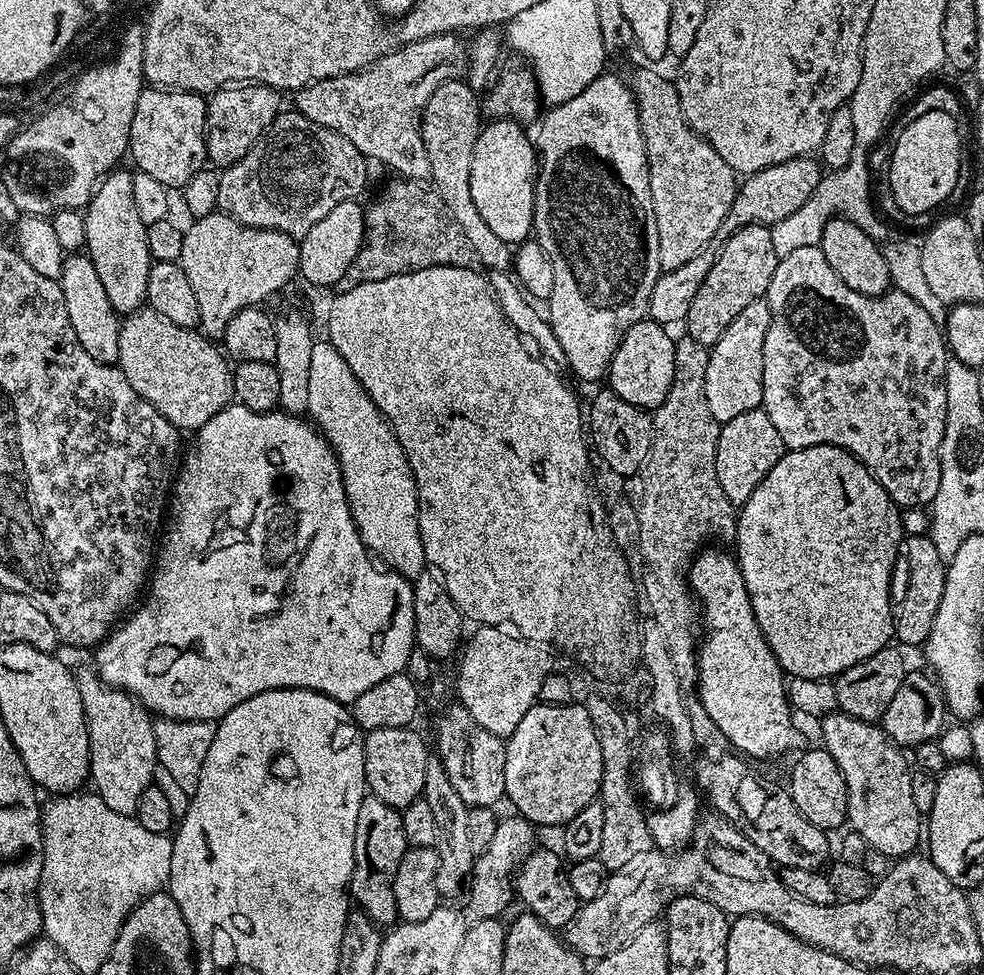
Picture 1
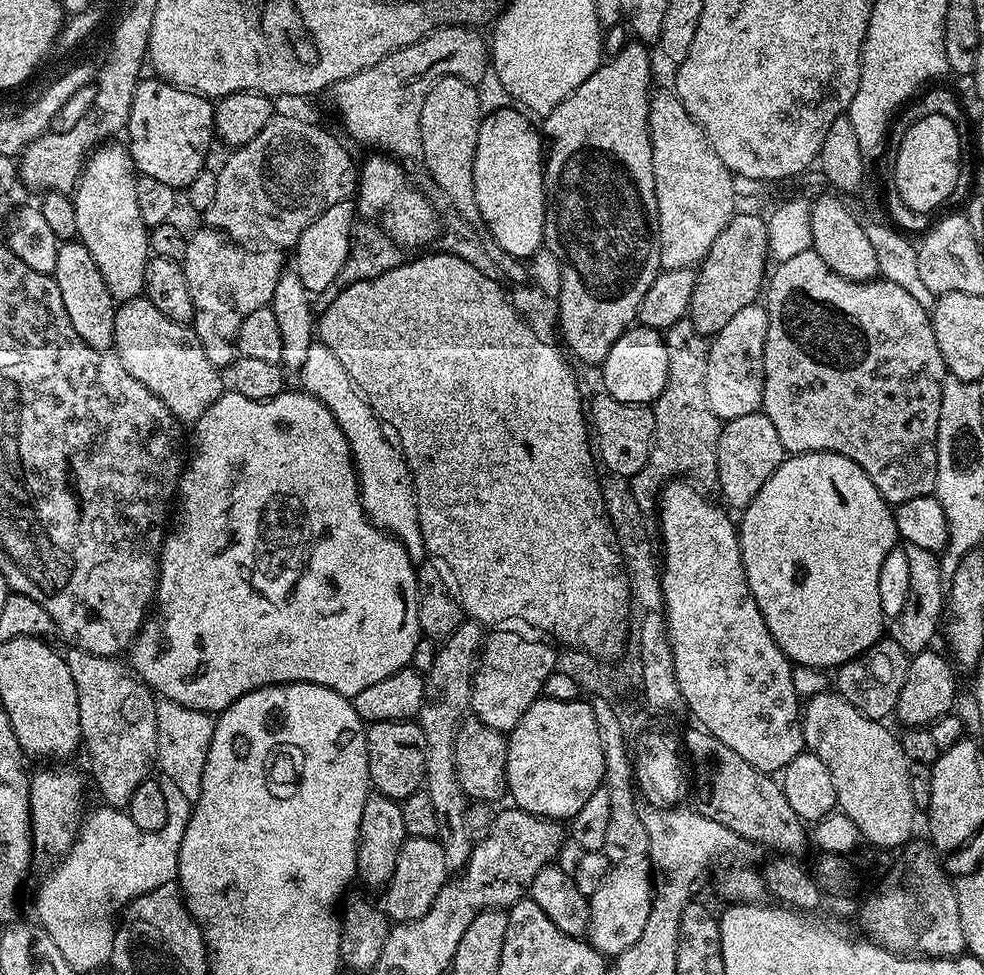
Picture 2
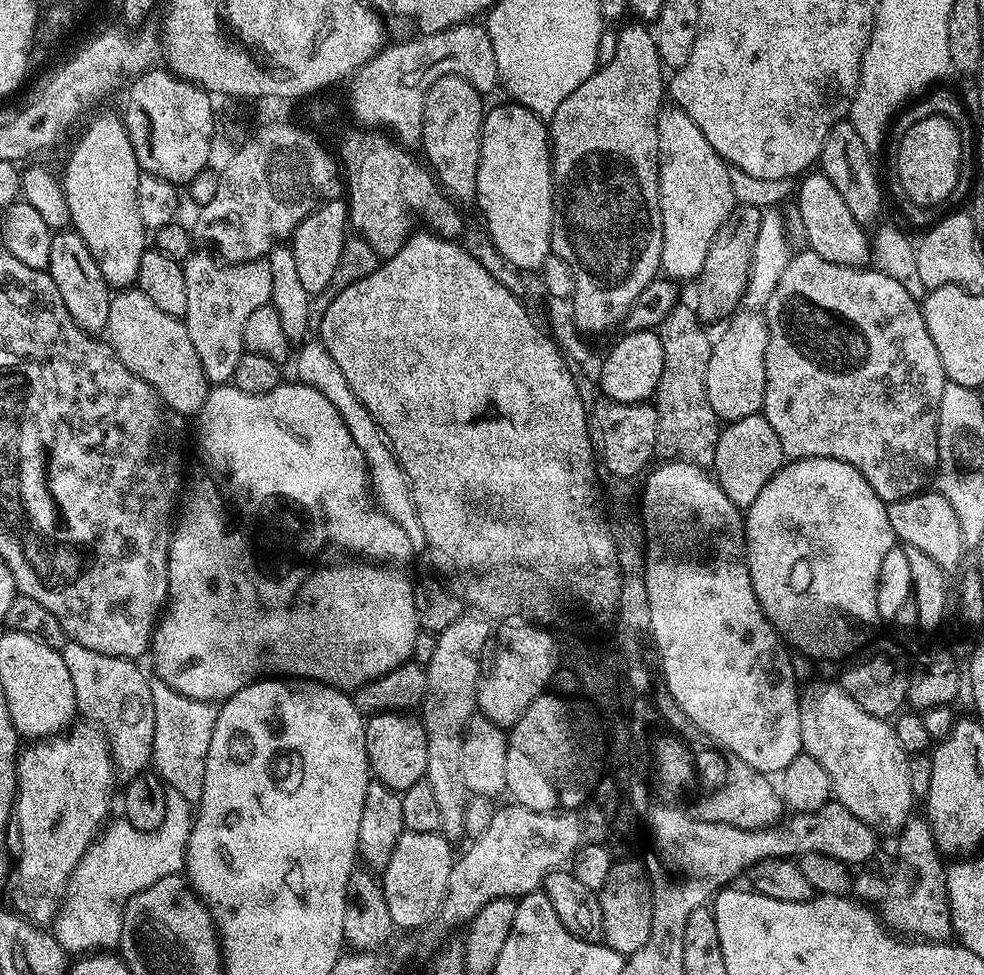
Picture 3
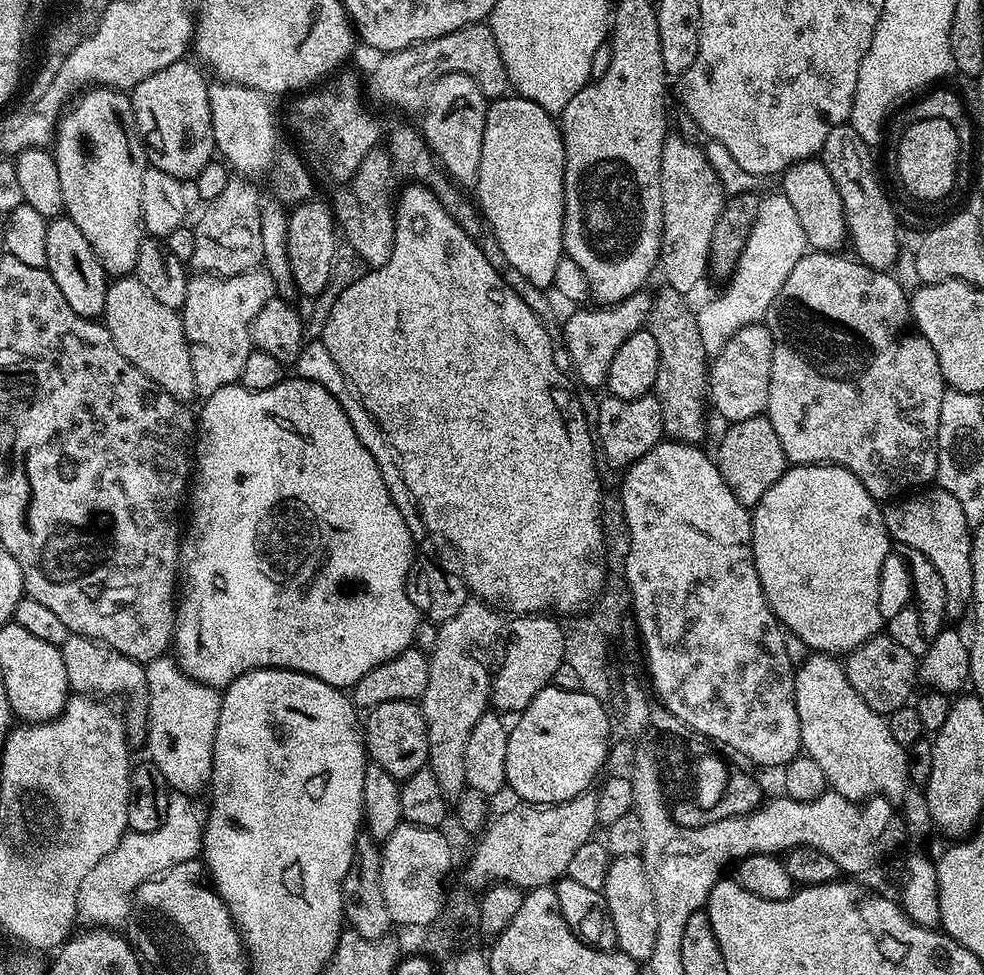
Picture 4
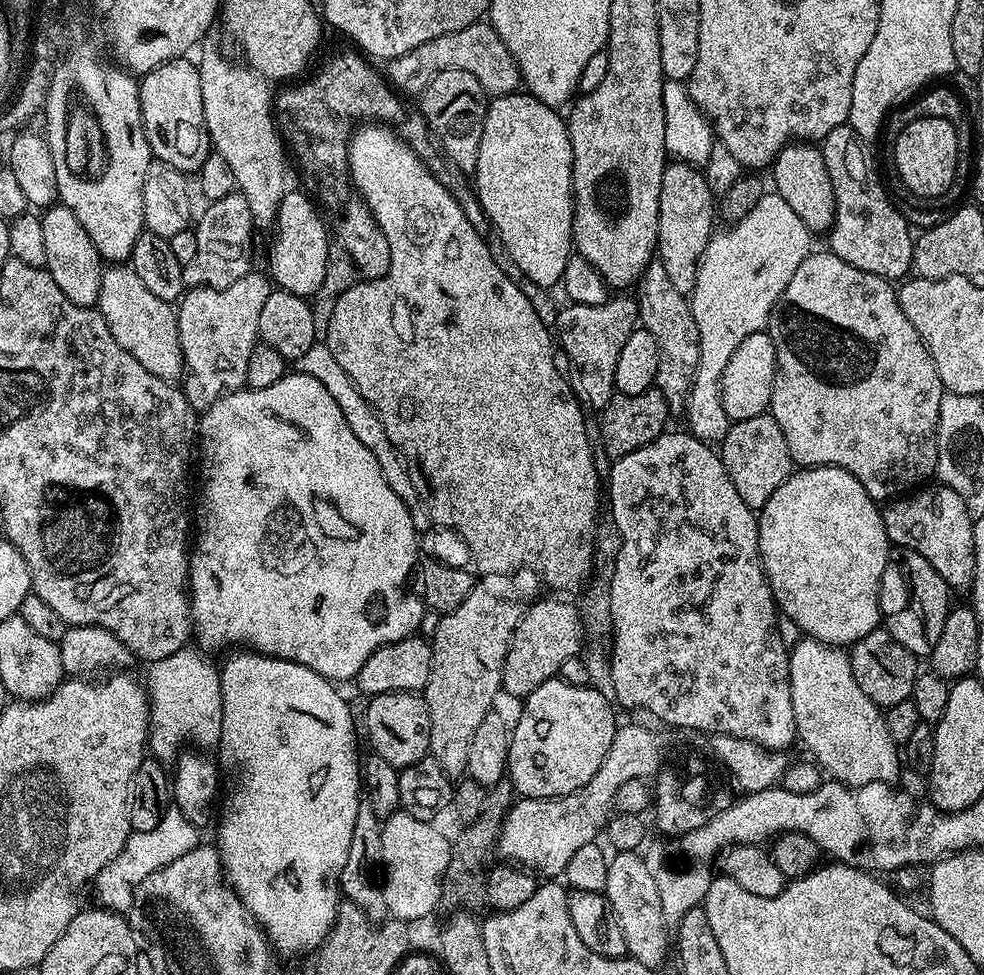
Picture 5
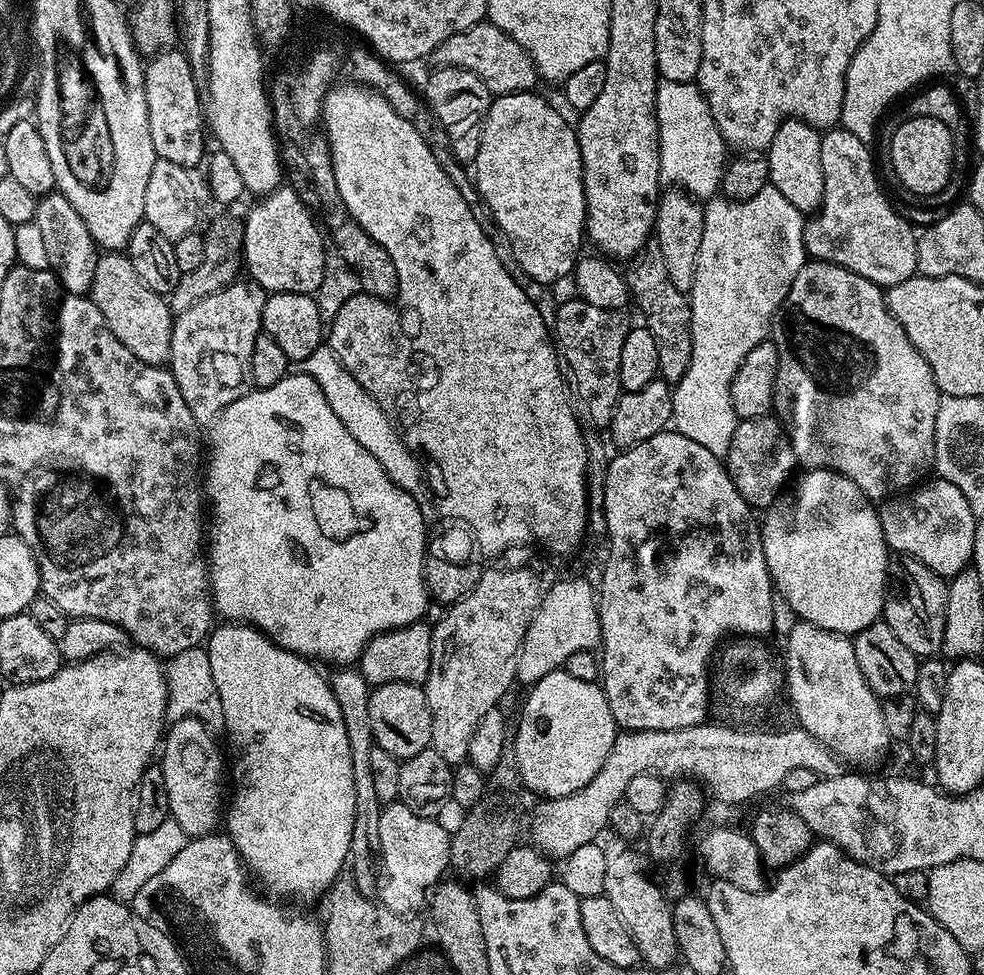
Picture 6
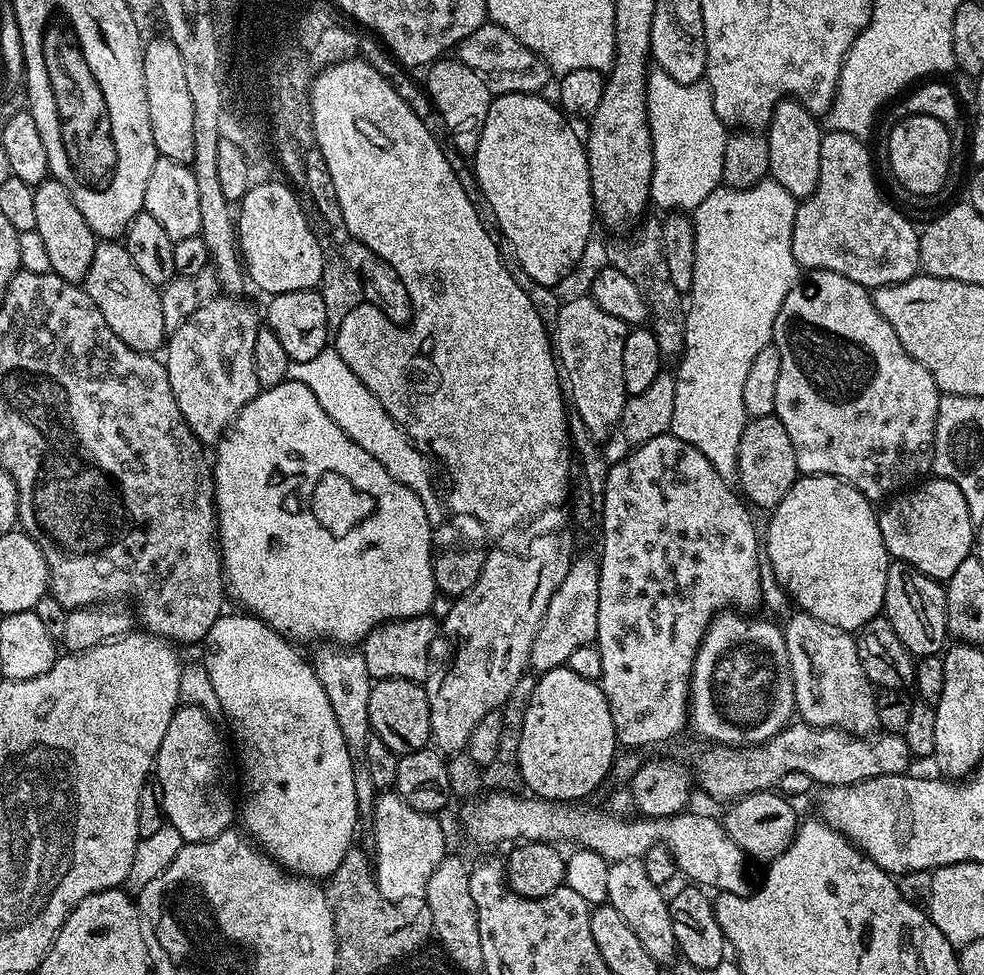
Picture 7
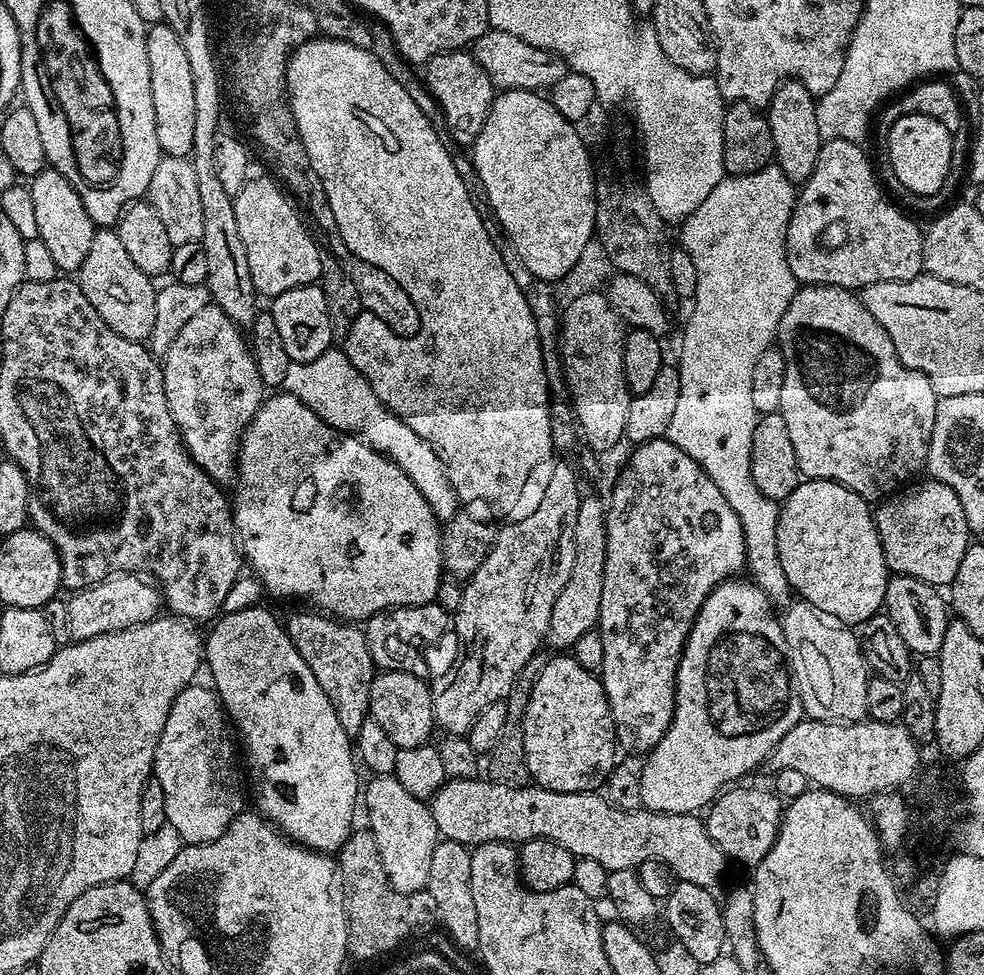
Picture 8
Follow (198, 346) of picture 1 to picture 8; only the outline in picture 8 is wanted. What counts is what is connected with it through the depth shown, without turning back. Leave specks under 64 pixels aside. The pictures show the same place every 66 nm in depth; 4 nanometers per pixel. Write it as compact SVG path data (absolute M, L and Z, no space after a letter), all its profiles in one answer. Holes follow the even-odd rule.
M98 230L90 242L90 250L78 273L82 294L86 294L90 306L98 310L102 322L110 326L122 338L137 342L147 341L150 326L154 324L154 302L157 285L138 266L134 266L130 254L122 247L122 238L114 230Z

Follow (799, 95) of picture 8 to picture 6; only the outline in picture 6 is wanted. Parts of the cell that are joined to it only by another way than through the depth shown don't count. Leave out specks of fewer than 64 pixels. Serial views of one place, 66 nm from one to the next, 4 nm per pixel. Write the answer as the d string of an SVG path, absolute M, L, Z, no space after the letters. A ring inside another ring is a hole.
M784 120L782 126L778 126L778 134L774 134L774 142L766 149L769 185L805 214L815 212L824 197L820 137L821 133L805 120Z

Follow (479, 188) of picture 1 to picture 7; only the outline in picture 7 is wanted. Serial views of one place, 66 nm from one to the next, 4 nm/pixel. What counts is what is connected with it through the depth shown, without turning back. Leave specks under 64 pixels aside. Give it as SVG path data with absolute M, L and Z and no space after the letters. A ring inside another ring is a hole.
M535 92L502 94L493 99L478 138L474 171L485 201L493 210L503 239L514 244L518 262L526 270L527 279L533 284L553 286L574 271L586 240L597 223L596 207L590 186L590 166L585 141L571 128L569 117L555 103L543 100Z

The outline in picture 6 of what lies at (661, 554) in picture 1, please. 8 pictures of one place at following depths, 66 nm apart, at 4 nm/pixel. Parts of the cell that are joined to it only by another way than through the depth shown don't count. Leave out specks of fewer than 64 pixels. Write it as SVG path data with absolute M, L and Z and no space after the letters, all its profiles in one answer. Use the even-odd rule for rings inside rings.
M645 246L627 261L626 279L628 290L634 304L640 307L644 315L643 327L654 334L654 343L658 345L659 379L667 380L675 386L686 374L686 366L690 366L690 350L692 349L692 305L689 297L670 282L670 274L666 274L666 261L660 249ZM628 268L628 272L627 272Z

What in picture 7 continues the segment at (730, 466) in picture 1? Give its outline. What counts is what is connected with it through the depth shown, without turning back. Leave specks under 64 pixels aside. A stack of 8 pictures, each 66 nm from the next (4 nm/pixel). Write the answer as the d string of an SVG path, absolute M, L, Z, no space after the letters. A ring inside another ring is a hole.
M774 414L771 416L753 416L742 430L738 444L738 462L735 479L740 480L743 497L751 504L771 510L786 498L790 486L798 479L794 442L786 434L786 426Z

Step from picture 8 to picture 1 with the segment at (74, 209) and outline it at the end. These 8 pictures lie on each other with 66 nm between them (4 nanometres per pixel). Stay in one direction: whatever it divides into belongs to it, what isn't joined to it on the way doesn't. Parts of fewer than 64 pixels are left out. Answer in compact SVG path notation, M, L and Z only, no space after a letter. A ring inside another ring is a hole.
M86 254L69 255L61 268L58 283L62 298L66 298L66 314L70 314L70 326L74 326L78 342L82 342L82 350L86 350L86 354L98 362L116 364L122 320L114 306L110 306L110 298L106 298L106 289L98 278L98 270L94 270L94 262Z

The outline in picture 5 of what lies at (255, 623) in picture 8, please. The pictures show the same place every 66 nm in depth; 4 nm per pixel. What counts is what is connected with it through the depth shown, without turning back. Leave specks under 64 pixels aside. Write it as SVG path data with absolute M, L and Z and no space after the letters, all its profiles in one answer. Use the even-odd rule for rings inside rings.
M236 650L233 656L228 656L224 660L224 665L219 665L221 694L222 694L222 726L220 740L218 743L218 768L222 773L222 784L228 793L223 793L222 803L218 808L218 816L220 812L220 825L216 828L216 840L214 839L215 847L220 850L220 860L224 864L224 874L232 889L236 891L237 898L242 902L242 906L246 906L246 910L256 919L257 924L264 930L265 936L268 937L269 944L273 945L277 953L280 952L284 956L296 956L299 952L315 953L320 945L324 943L324 939L328 937L328 931L336 925L336 910L342 900L342 893L340 890L340 875L342 874L342 866L346 866L346 854L350 854L350 834L354 831L354 817L358 815L358 806L362 799L362 755L356 749L356 724L352 721L352 712L348 709L346 701L340 697L340 692L335 683L326 679L322 674L318 674L314 670L310 670L306 666L302 666L298 662L290 662L289 660L279 660L273 656L262 656L258 652L251 650Z

